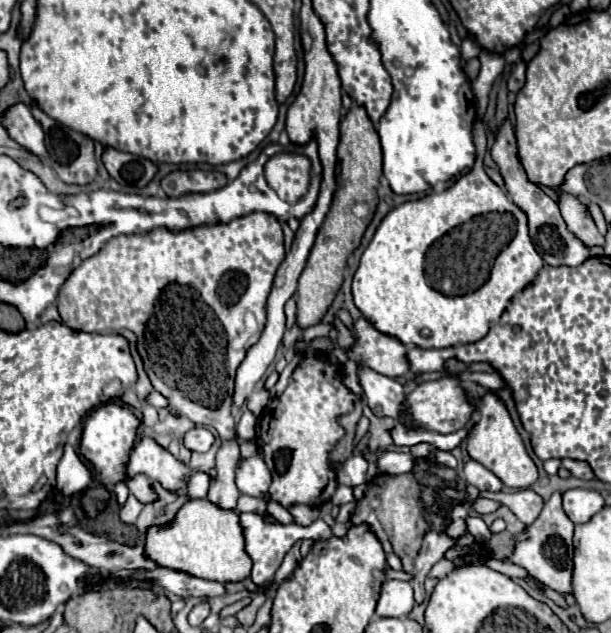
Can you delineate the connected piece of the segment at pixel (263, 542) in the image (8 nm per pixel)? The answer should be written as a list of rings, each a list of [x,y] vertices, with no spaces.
[[[247,512],[247,514],[239,514],[239,520],[241,520],[243,536],[245,536],[245,552],[247,554],[259,554],[259,556],[251,556],[253,566],[251,566],[251,576],[249,576],[253,580],[253,584],[257,584],[257,586],[263,586],[273,578],[273,574],[277,572],[277,568],[283,562],[283,556],[289,552],[289,548],[295,542],[305,540],[305,538],[307,540],[321,540],[321,538],[327,540],[327,538],[331,538],[331,528],[321,518],[317,518],[309,526],[301,526],[301,524],[287,524],[285,526],[285,524],[279,524],[279,522],[269,524],[269,522],[263,520],[263,516]]]

